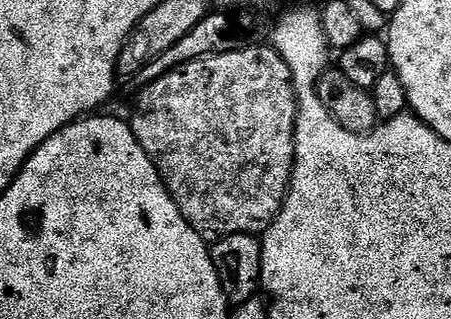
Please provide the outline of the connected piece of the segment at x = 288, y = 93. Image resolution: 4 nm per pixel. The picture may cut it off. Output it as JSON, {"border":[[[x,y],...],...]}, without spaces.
{"border":[[[253,45],[246,49],[238,49],[234,53],[222,53],[221,55],[211,55],[205,59],[199,59],[198,61],[190,61],[186,65],[176,67],[170,73],[166,73],[162,77],[158,77],[158,81],[154,81],[150,85],[139,88],[138,94],[140,96],[136,99],[136,108],[132,111],[132,119],[130,118],[130,126],[134,137],[142,145],[142,149],[146,149],[146,153],[154,161],[154,165],[158,169],[160,179],[164,182],[164,188],[172,195],[172,199],[178,205],[178,209],[186,217],[186,221],[189,225],[200,232],[201,235],[207,237],[209,240],[215,241],[217,239],[225,239],[231,235],[255,235],[259,236],[261,233],[267,231],[268,227],[278,217],[278,213],[282,209],[284,204],[284,198],[288,196],[288,187],[292,183],[292,164],[296,161],[296,86],[292,83],[292,74],[290,69],[286,65],[283,54],[279,50],[276,51],[272,47],[260,47],[261,45]]]}

